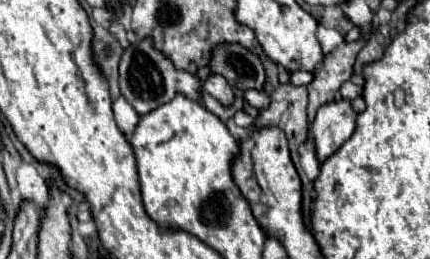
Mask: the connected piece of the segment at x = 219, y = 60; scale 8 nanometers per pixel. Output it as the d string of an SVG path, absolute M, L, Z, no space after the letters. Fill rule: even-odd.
M219 44L211 52L211 62L207 64L211 72L221 74L227 82L239 90L255 88L263 90L265 70L261 60L241 44Z

